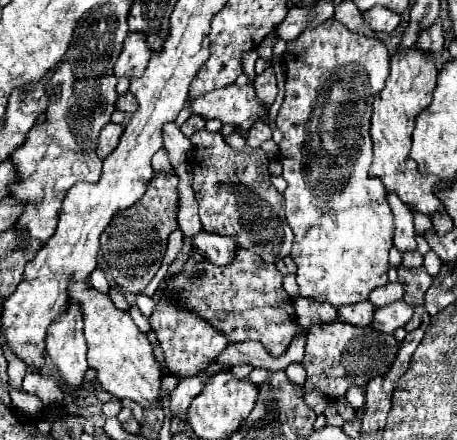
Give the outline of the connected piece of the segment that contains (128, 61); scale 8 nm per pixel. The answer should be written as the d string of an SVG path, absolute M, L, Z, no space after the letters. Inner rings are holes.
M129 34L123 42L123 50L115 64L117 78L141 76L149 62L149 56L151 56L151 50L149 50L149 44L145 42L145 34Z

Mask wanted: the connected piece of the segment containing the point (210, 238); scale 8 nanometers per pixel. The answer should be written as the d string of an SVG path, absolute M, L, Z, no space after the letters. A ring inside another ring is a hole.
M205 230L195 234L191 238L191 244L197 246L197 250L201 250L217 266L229 264L233 260L235 250L237 250L237 244L233 242L233 238L219 236L219 234L209 234Z

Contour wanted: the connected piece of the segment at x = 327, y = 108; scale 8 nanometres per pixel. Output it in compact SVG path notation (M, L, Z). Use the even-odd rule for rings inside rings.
M335 18L319 26L307 26L295 40L287 42L283 54L285 98L277 114L277 128L283 132L279 160L287 180L285 216L295 234L291 258L297 264L297 286L305 298L329 302L335 308L367 300L369 292L387 284L389 248L393 246L393 214L385 200L381 180L369 176L373 158L369 120L373 96L385 86L389 74L389 50L377 36L355 34Z

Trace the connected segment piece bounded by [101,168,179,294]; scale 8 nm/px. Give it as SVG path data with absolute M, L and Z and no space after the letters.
M173 168L155 172L153 180L147 186L147 192L129 210L121 210L119 214L115 214L105 232L101 234L101 252L109 266L109 272L113 280L127 292L135 294L145 290L145 286L151 282L161 266L167 250L167 238L173 230L177 230L177 184L179 176Z

